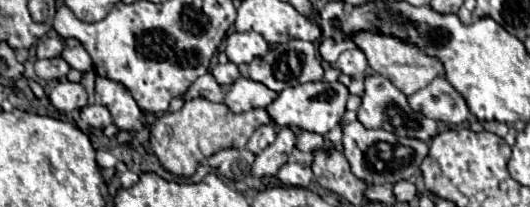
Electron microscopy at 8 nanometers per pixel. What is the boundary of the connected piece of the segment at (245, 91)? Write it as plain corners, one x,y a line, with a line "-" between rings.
239,77
225,93
225,105
233,111
233,113
243,113
255,107
267,107
277,99
277,93
273,93
271,89
265,89
265,85
253,81
253,79
245,79

